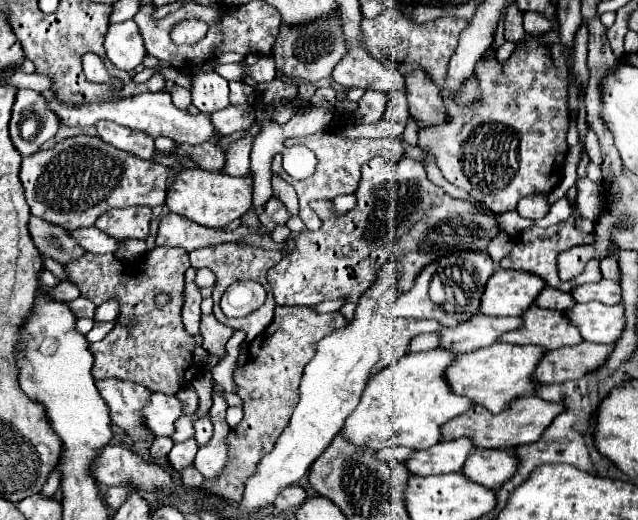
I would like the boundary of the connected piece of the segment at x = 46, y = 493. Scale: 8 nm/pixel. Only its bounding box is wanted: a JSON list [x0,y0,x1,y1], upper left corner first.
[42,467,60,499]

